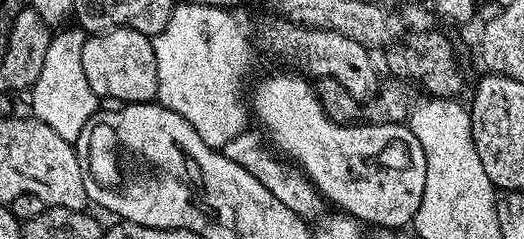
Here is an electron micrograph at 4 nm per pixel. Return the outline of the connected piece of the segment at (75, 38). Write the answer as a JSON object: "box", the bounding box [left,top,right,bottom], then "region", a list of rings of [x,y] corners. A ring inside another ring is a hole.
{"box":[29,25,99,143],"region":[[[78,25],[69,26],[64,26],[52,34],[49,48],[45,53],[45,64],[41,69],[41,75],[32,85],[29,96],[31,96],[33,109],[31,111],[35,119],[52,127],[57,135],[73,143],[78,140],[85,123],[95,112],[98,112],[99,98],[89,86],[85,69],[81,64],[89,35]]]}

